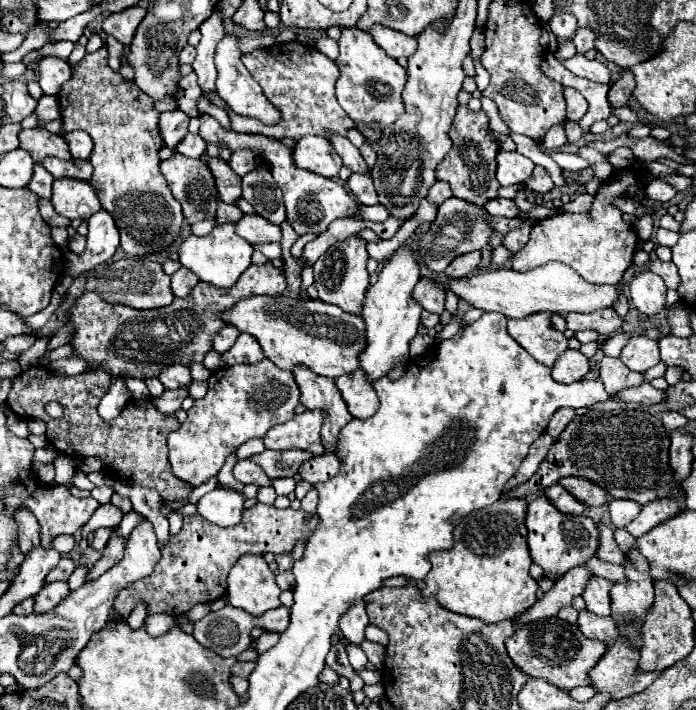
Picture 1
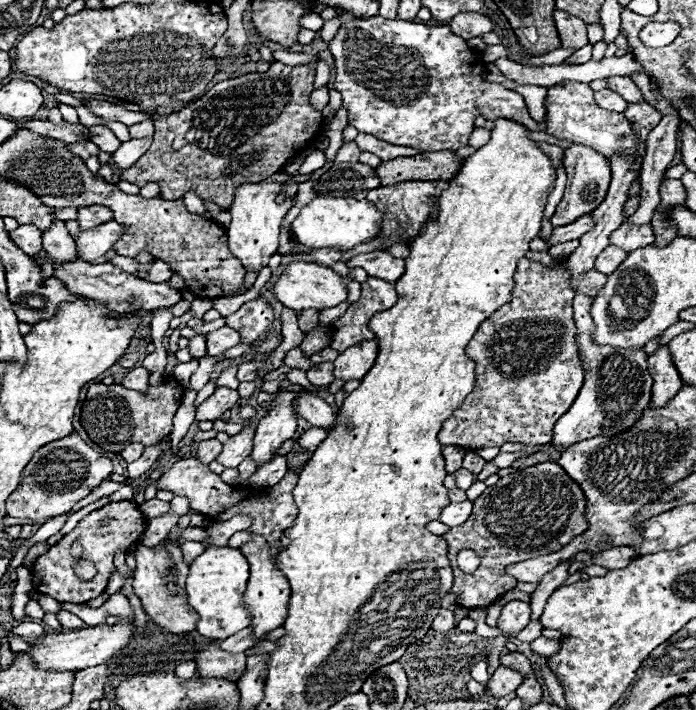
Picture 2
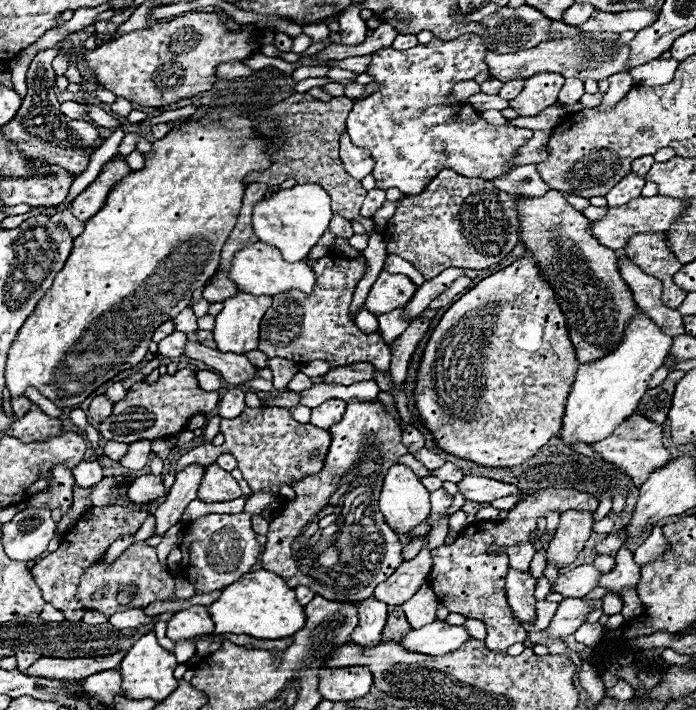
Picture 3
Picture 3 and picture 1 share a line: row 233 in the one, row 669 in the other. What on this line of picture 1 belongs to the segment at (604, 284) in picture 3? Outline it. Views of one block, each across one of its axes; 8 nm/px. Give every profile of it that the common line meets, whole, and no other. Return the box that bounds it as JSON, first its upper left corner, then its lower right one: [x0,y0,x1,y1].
[506,620,606,690]

